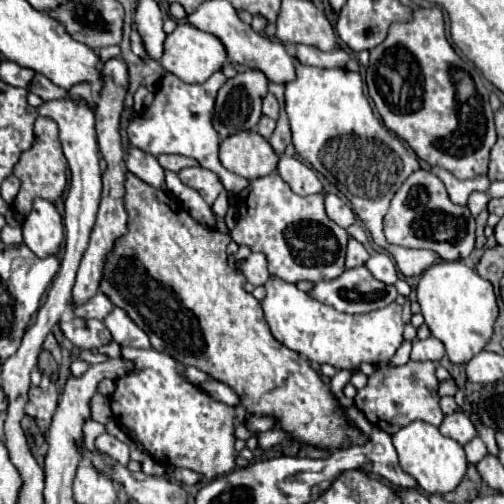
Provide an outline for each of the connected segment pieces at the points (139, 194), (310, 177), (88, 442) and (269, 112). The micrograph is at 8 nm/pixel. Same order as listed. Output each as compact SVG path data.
M126 173L124 203L130 215L128 235L124 235L108 255L100 291L106 293L114 305L128 311L134 323L148 333L156 351L168 353L184 365L194 365L212 379L230 385L248 413L272 415L278 423L276 427L300 443L334 451L368 441L358 427L348 423L344 407L308 361L272 337L260 301L242 287L244 275L236 273L226 263L226 245L232 241L228 233L206 229L194 221L178 201L170 199L162 191L156 197L156 189L142 179L136 179L132 173Z
M280 157L278 163L278 175L290 185L290 189L298 195L326 195L322 181L318 179L316 171L302 163L296 157Z
M88 421L88 423L84 425L84 445L88 447L88 451L96 451L94 439L96 439L96 435L100 435L100 433L104 433L104 431L106 431L104 425L100 425L100 423L96 423L96 421Z
M268 93L264 97L264 105L262 105L262 115L270 117L270 119L278 119L278 101L272 93Z

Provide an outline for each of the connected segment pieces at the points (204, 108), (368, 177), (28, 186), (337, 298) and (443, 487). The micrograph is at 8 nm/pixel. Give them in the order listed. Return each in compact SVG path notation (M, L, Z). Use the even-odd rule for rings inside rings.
M216 71L208 81L196 85L180 81L174 73L164 73L160 89L154 93L152 105L142 115L136 115L130 121L128 139L136 147L150 147L152 155L170 153L192 157L200 163L200 167L220 175L228 193L240 193L248 187L248 179L224 169L224 165L220 163L220 139L212 127L214 99L224 81L226 75L222 71Z
M296 63L296 69L298 69L296 71L298 75L292 83L286 85L286 93L284 93L286 95L286 113L288 113L290 127L292 127L292 143L296 147L296 153L304 161L308 161L318 173L322 173L330 183L334 183L340 193L344 193L348 197L354 213L366 225L374 243L380 245L382 249L386 249L396 259L396 265L402 271L402 275L420 277L430 265L434 265L438 261L438 255L432 255L432 251L416 251L416 249L404 249L404 247L390 245L382 233L382 219L388 211L390 199L402 187L402 183L408 179L408 175L412 175L414 171L420 169L416 153L412 149L408 149L394 133L390 133L382 125L382 121L374 115L368 99L364 97L362 79L358 73L348 71L348 69L318 69L318 67L308 67L302 63Z
M38 117L36 119L36 125L34 125L34 133L36 133L36 141L32 145L32 149L28 151L28 155L24 153L20 157L20 163L14 167L14 175L22 179L22 187L20 187L20 193L16 195L16 201L14 201L14 207L28 215L28 211L32 209L32 199L34 197L44 197L48 201L56 201L64 187L66 187L67 176L67 161L63 153L60 153L61 157L55 155L56 148L59 149L60 142L58 139L59 130L58 125L50 119L50 117ZM52 153L54 157L52 157Z
M366 267L344 271L332 281L320 281L310 295L344 313L368 313L382 309L398 297L394 285L380 283Z
M412 421L410 425L394 433L392 441L398 451L400 467L408 475L412 475L418 481L418 487L428 495L444 495L454 491L462 481L462 477L466 475L468 461L466 461L464 447L458 441L444 437L434 425L428 425L424 421Z

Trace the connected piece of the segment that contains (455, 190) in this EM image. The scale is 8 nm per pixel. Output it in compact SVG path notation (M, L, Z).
M442 171L442 183L448 189L448 195L454 203L464 205L468 201L468 195L472 191L488 191L490 179L488 177L476 177L476 179L456 179L450 171Z

